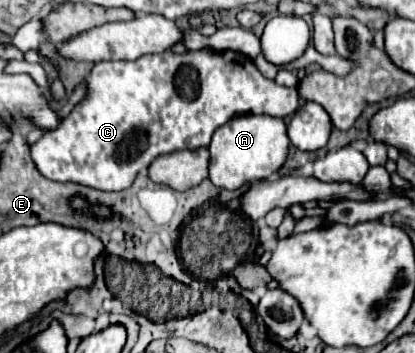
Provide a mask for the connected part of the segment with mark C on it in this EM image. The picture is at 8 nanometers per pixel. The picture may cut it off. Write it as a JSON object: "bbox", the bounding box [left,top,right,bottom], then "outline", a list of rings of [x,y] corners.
{"bbox":[31,51,299,191],"outline":[[[189,51],[143,55],[135,61],[99,61],[83,79],[85,99],[57,125],[45,133],[33,147],[31,155],[37,169],[53,181],[75,181],[101,191],[127,189],[135,175],[149,163],[171,151],[207,147],[213,131],[239,115],[287,117],[299,107],[295,87],[283,87],[263,77],[247,55],[235,51]]]}

